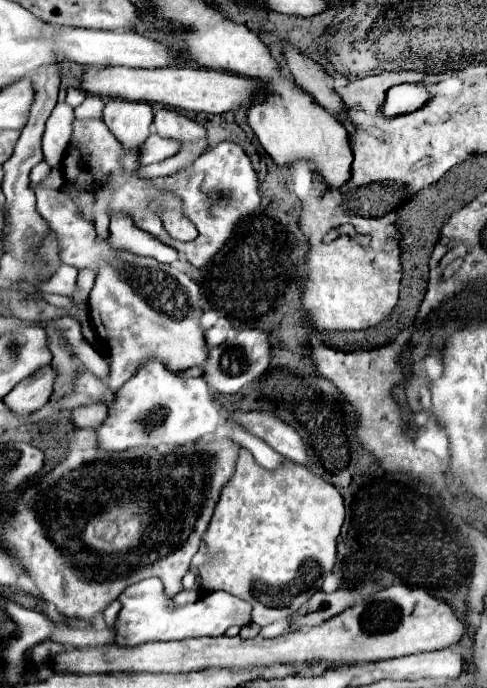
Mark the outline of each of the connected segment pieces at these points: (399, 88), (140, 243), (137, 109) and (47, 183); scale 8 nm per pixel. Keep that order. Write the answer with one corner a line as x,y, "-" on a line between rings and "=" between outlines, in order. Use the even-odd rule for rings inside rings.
406,83
406,85
396,85
388,89
382,113
388,117
394,117
394,115
412,113
424,107
424,103
432,99
432,93
428,87
430,87
428,83
410,83
410,85
=
112,217
110,219
110,247
114,251
128,251
134,255
152,257
158,263
174,265
174,249
156,241
146,231
134,227
134,223
128,217
=
106,99
104,123
126,147
140,147
150,135
152,107
148,103
120,103
=
52,169
50,175
42,183
42,187
48,187
48,189
60,189
62,185
64,185
64,175
60,169

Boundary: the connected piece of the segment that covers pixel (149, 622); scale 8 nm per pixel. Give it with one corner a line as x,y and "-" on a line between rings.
152,577
124,589
118,597
122,611
116,619
116,643
118,645
138,645
146,641
180,641
190,637
220,637
232,625
248,625
252,605
240,597
234,597
226,591
212,591
202,595
198,601
184,607
172,607
164,595
162,581

